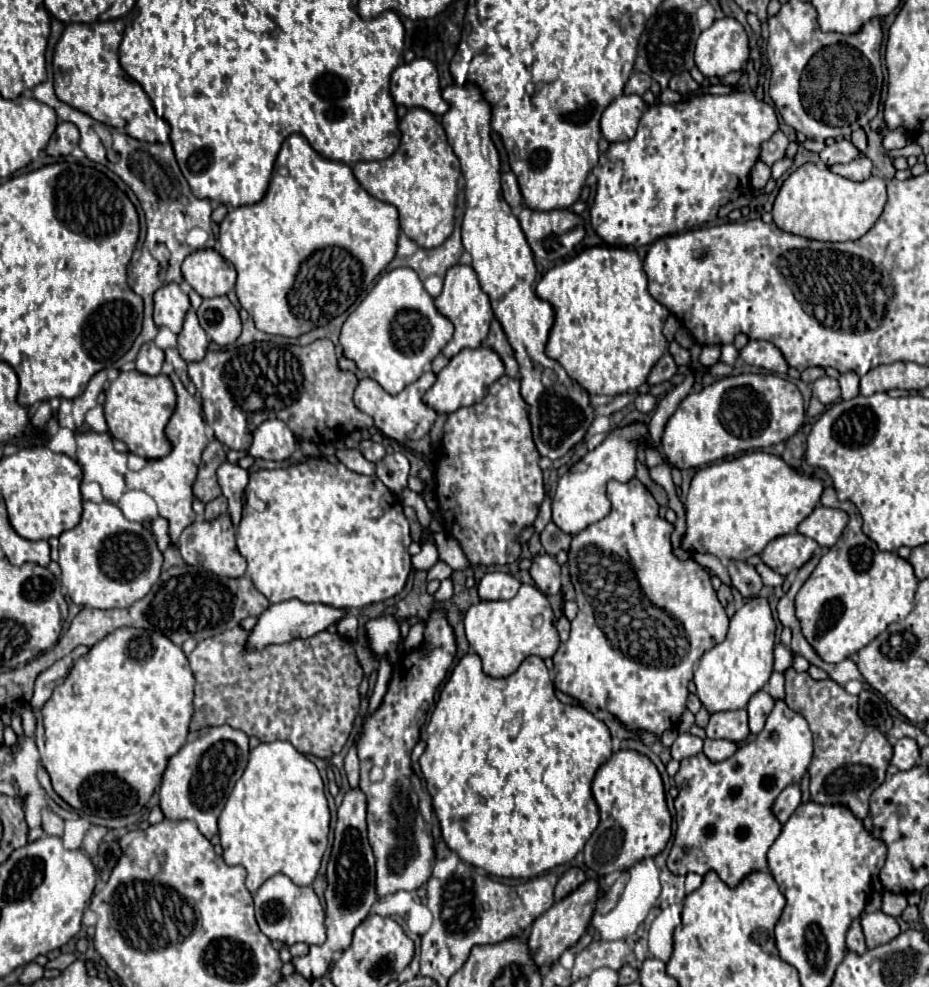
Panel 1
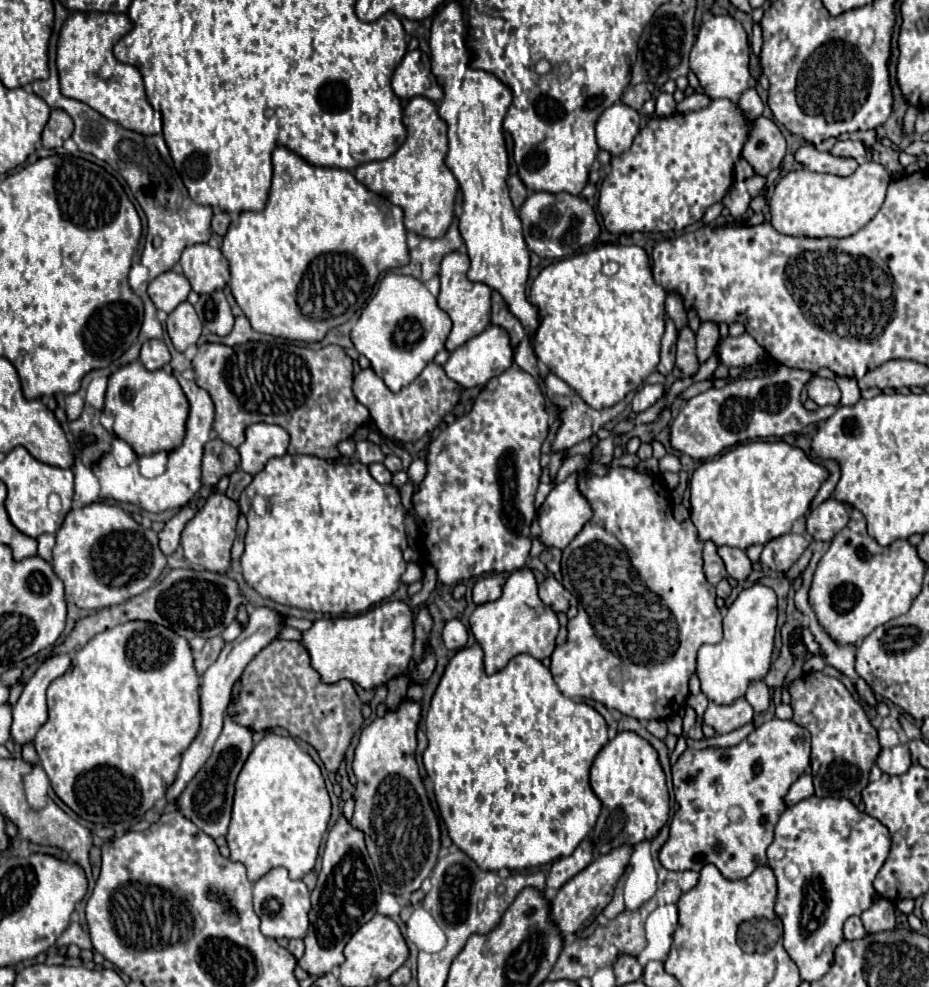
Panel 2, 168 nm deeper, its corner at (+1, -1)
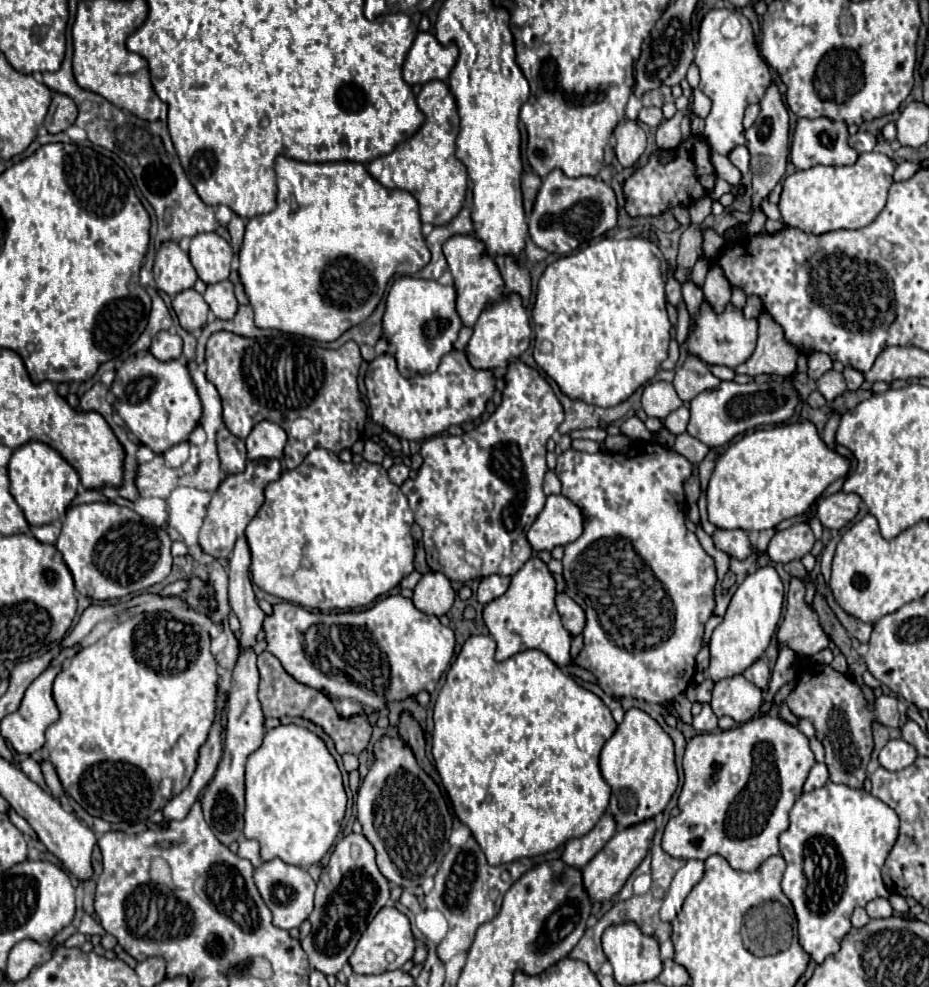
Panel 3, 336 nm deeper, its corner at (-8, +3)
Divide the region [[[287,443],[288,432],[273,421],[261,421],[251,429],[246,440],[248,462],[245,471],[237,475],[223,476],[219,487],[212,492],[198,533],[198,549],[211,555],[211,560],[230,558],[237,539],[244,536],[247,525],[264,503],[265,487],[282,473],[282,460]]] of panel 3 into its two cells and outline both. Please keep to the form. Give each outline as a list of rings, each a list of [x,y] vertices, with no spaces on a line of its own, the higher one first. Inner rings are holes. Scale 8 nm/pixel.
[[[261,421],[254,425],[246,440],[248,461],[279,460],[284,458],[288,432],[273,421]]]
[[[279,460],[248,461],[243,473],[223,476],[221,484],[212,492],[211,501],[198,533],[198,549],[211,555],[211,560],[230,558],[237,539],[244,536],[247,525],[255,518],[264,503],[264,490],[270,481],[279,478],[283,463]]]

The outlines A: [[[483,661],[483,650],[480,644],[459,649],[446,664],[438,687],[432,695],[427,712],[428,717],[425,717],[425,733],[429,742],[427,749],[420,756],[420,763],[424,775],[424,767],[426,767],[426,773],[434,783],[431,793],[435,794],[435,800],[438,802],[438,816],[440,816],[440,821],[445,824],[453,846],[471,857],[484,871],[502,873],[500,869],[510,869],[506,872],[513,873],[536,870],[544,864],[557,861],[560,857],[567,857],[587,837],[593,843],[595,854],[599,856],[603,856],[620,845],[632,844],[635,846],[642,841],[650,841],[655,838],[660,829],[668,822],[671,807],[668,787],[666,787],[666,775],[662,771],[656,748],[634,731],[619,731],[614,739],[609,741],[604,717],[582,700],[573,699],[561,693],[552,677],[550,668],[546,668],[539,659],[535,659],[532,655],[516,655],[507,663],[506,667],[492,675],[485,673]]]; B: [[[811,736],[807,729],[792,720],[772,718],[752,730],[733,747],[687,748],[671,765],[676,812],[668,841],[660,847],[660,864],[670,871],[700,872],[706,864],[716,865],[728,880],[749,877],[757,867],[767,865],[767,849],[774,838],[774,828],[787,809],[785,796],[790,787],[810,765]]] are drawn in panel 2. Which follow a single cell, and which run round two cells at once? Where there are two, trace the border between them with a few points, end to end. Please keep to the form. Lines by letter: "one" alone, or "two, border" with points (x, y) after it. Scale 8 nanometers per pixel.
A: two, border (608, 740), (599, 749), (589, 767), (589, 784), (601, 806), (588, 836)
B: one

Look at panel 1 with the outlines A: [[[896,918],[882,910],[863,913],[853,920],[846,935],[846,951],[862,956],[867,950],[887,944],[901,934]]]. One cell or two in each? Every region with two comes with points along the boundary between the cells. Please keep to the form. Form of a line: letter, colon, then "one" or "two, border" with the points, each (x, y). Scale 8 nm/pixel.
A: two, border (860, 917), (859, 925), (867, 949)

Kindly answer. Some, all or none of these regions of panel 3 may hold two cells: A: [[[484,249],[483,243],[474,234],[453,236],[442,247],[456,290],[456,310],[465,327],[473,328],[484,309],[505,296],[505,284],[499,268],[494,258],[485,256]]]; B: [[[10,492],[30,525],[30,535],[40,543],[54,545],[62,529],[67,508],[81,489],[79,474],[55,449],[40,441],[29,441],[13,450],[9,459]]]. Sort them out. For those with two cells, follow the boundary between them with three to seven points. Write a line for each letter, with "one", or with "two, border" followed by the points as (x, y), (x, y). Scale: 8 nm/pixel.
A: one
B: two, border (61, 520), (55, 520), (40, 526), (30, 526)

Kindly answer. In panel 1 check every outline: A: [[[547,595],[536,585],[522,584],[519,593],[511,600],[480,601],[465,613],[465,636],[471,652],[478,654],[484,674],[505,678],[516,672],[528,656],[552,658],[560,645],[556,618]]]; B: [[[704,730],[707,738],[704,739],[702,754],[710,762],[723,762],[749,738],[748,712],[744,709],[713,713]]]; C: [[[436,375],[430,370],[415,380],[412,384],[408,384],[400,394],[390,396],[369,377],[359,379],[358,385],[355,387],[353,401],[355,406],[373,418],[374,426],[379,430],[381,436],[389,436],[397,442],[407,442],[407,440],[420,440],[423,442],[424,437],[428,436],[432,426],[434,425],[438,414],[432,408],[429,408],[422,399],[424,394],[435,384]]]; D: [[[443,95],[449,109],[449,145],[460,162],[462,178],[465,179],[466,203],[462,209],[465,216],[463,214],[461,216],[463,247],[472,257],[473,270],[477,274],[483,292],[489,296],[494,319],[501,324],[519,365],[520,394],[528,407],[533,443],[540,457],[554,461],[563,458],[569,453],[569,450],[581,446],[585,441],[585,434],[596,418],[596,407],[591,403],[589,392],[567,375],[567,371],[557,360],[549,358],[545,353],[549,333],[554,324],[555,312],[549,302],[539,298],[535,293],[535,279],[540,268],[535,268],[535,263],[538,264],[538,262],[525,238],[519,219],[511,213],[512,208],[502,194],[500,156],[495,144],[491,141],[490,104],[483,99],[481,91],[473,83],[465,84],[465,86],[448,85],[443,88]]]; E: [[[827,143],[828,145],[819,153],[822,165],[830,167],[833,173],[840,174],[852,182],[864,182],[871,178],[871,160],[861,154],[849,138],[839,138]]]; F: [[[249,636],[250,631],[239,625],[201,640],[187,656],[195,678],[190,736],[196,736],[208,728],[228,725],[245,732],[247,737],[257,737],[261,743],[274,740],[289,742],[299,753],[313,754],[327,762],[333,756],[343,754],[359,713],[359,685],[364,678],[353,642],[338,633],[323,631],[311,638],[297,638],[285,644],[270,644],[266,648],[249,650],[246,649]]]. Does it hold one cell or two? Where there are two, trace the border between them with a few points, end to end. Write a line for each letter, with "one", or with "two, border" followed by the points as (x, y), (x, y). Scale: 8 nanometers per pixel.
A: one
B: two, border (707, 738), (726, 739), (738, 744)
C: one
D: one
E: two, border (860, 153), (847, 163), (834, 163), (830, 167)
F: one

